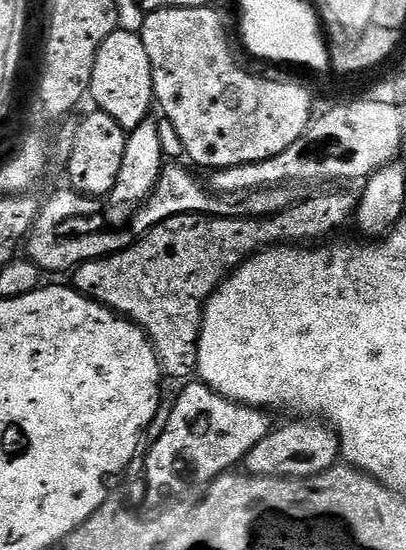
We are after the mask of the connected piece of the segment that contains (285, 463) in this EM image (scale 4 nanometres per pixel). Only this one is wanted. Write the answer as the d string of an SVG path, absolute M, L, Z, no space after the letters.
M294 420L298 422L290 422L287 426L271 429L268 436L264 436L264 440L260 440L260 444L256 444L256 448L252 448L252 452L248 452L244 459L244 470L247 474L255 474L261 478L311 478L316 474L322 474L326 470L336 465L340 458L340 439L338 431L331 428L322 420Z

